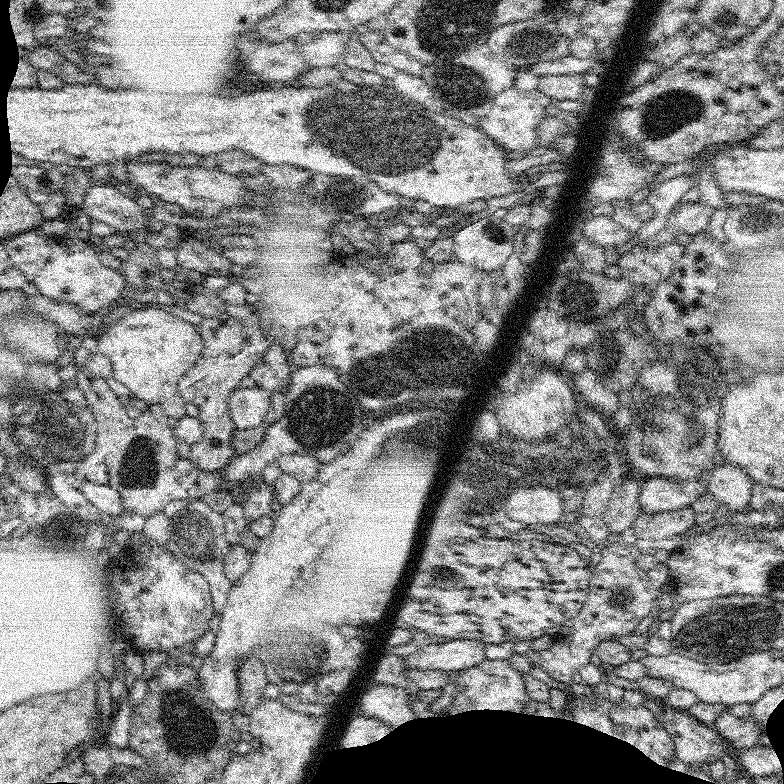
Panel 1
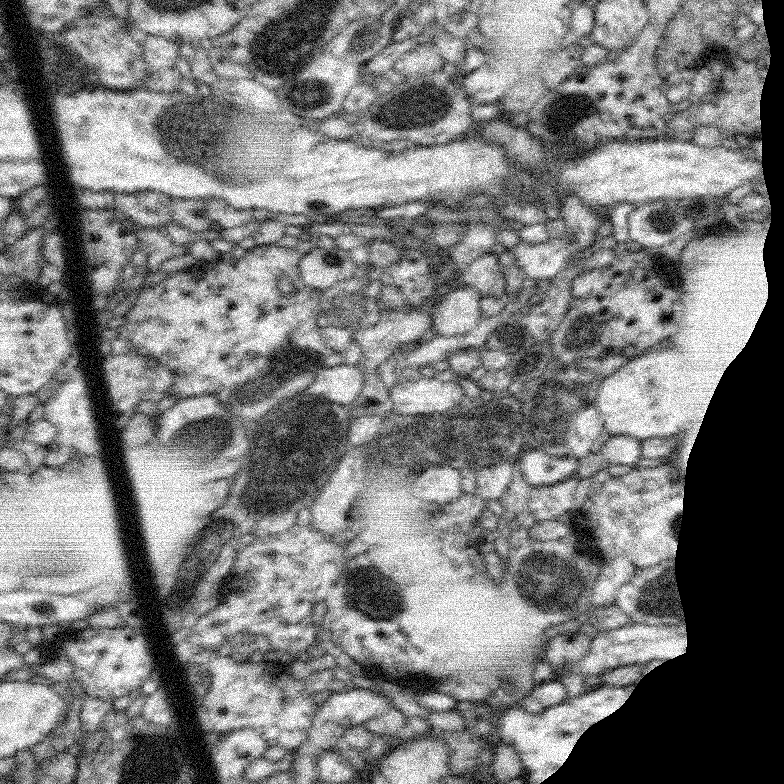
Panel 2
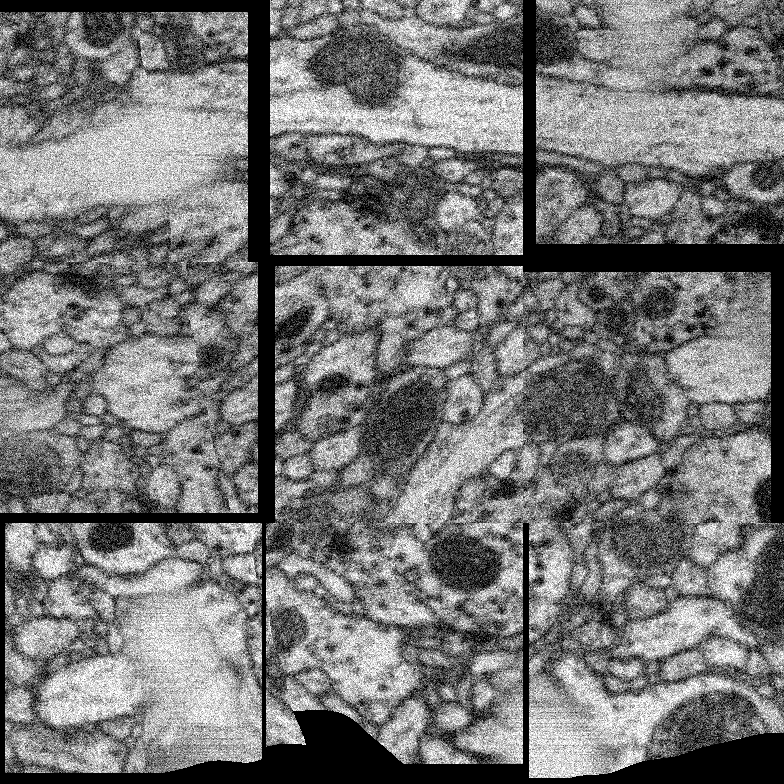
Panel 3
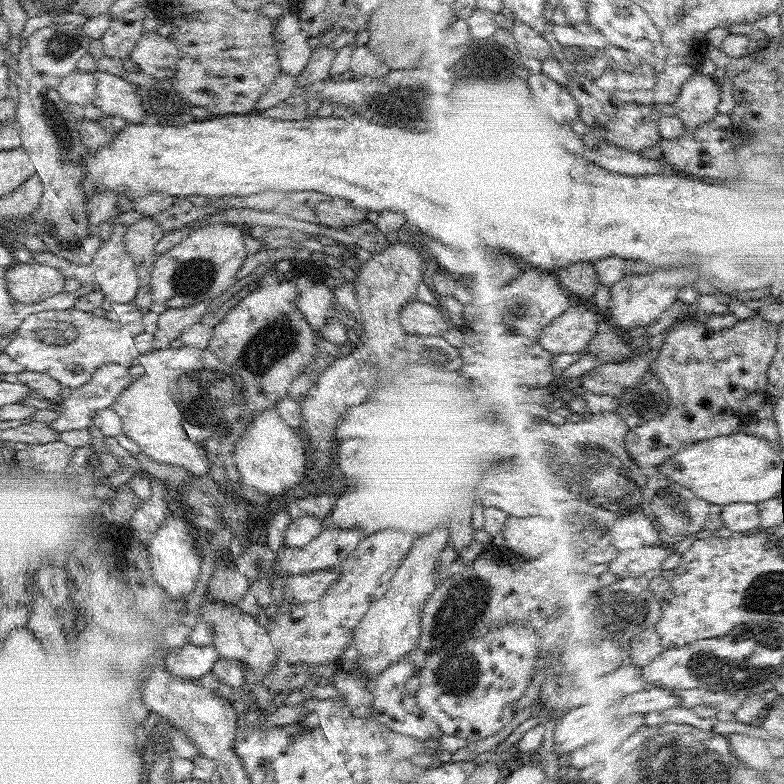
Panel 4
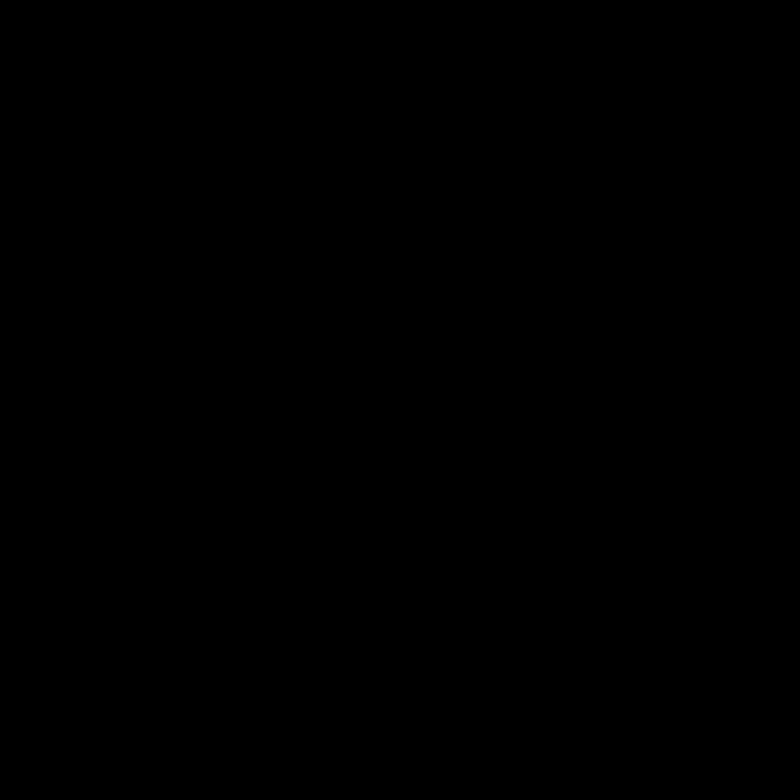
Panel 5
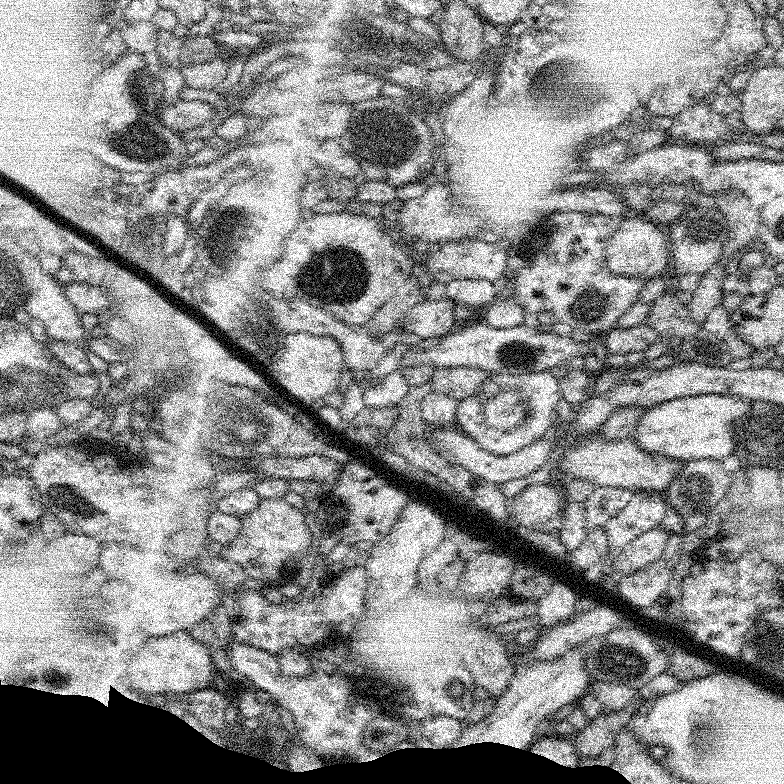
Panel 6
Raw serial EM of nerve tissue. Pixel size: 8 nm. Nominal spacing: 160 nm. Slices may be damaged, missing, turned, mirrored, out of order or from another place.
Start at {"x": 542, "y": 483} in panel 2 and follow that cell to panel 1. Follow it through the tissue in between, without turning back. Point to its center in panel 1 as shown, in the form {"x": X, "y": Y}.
{"x": 657, "y": 497}

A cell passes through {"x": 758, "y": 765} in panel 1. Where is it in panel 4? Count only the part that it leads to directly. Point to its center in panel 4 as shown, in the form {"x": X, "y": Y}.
{"x": 752, "y": 753}

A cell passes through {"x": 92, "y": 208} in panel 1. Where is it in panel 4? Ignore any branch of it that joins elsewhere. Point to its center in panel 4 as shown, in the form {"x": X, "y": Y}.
{"x": 112, "y": 269}

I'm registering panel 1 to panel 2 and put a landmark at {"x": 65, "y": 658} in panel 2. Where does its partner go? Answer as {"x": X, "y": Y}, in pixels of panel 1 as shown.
{"x": 130, "y": 588}

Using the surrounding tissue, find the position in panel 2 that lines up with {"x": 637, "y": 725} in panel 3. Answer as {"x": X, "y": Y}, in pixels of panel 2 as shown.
{"x": 558, "y": 746}

